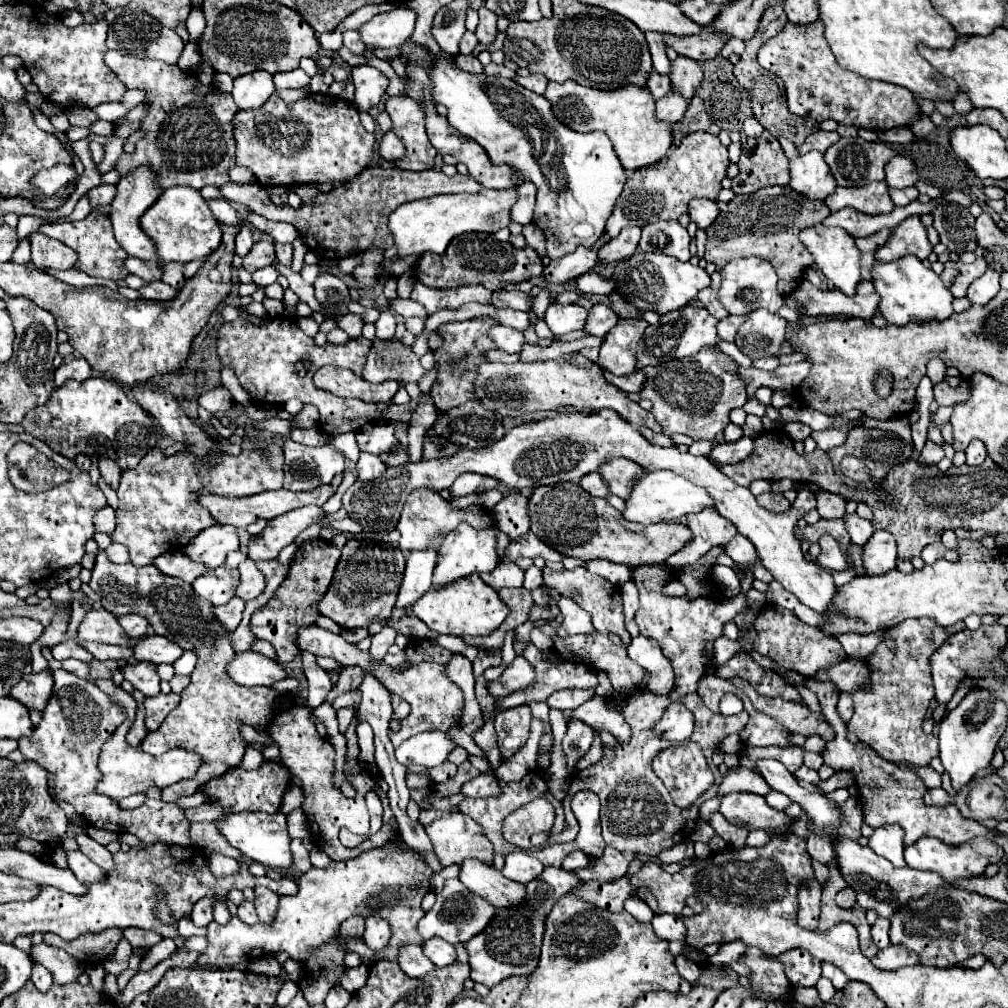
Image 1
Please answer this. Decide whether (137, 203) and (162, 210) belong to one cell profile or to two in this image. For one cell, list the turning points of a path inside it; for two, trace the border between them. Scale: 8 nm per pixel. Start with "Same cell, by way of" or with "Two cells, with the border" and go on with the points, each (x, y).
Two cells, with the border (164, 190), (157, 201), (155, 201), (155, 204), (151, 205), (143, 213), (139, 221), (141, 229), (149, 236), (149, 239), (153, 240), (157, 250)

